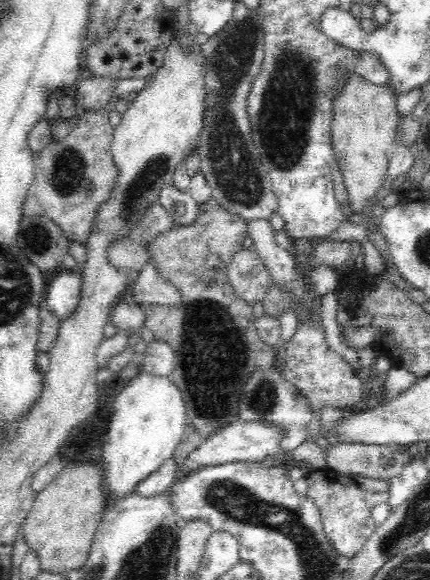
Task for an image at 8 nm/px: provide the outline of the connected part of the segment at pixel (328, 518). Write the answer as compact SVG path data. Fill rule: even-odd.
M327 466L312 470L305 478L308 483L306 495L321 511L325 536L339 554L351 558L365 546L369 535L376 529L371 510L375 504L388 500L388 493L364 490L356 480L355 474L341 474Z

